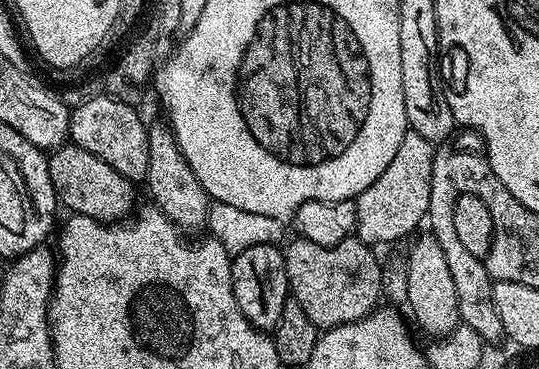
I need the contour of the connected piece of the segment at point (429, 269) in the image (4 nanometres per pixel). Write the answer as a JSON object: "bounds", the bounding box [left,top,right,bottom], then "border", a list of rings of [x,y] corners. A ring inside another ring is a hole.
{"bounds":[406,231,461,338],"border":[[[426,231],[423,237],[413,238],[410,258],[406,261],[406,301],[410,304],[409,316],[414,316],[413,324],[427,333],[427,338],[447,337],[461,322],[460,303],[456,303],[456,286],[452,284],[452,274],[444,260],[444,251],[436,243],[434,234]]]}

